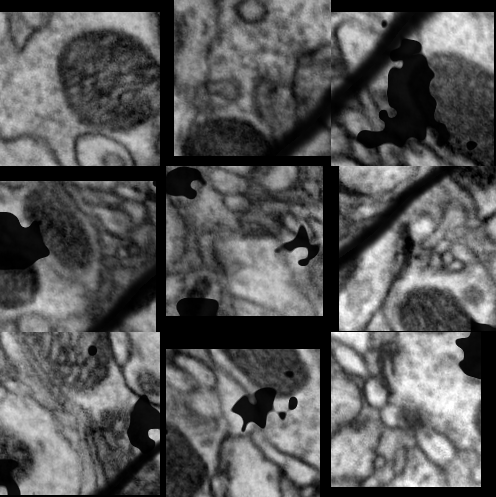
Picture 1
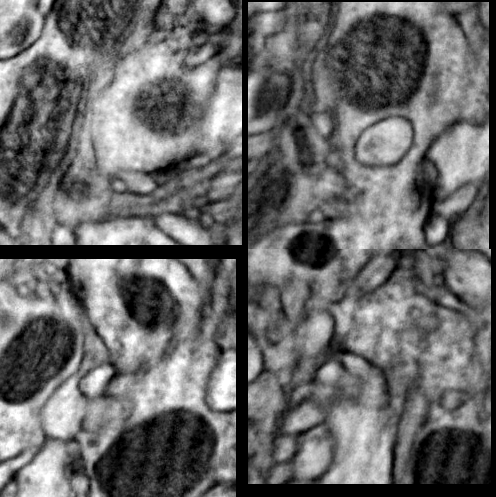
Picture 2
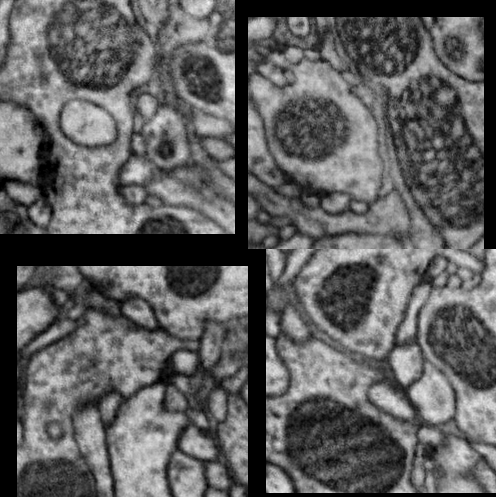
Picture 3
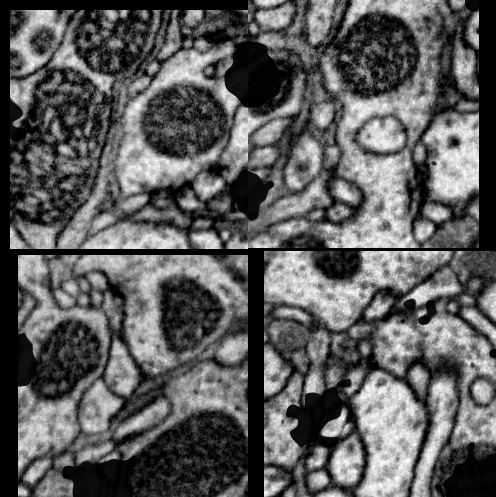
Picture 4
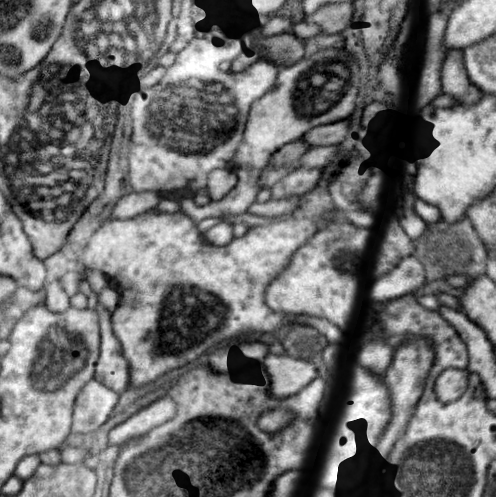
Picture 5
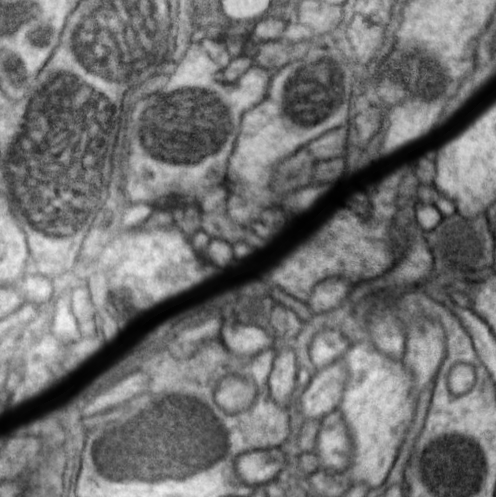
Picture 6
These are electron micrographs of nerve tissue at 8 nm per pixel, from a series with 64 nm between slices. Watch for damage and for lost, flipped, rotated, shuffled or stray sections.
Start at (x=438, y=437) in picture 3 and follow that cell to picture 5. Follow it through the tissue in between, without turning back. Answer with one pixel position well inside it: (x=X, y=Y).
(x=71, y=456)

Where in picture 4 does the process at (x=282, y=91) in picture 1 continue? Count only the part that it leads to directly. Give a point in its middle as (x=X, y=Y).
(x=419, y=375)

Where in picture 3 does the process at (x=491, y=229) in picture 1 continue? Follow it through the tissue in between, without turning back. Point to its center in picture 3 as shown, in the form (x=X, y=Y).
(x=467, y=334)

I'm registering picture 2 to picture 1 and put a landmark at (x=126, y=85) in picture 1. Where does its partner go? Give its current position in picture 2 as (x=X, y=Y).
(x=363, y=67)

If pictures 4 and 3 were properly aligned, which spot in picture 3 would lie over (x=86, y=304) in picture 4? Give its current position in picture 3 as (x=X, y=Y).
(x=444, y=293)

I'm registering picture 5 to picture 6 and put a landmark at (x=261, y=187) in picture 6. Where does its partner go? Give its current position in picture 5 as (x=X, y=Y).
(x=267, y=172)

